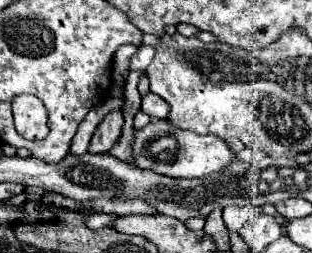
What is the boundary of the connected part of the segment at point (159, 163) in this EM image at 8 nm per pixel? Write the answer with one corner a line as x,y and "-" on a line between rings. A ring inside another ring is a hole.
151,121
145,129
135,131
133,141
135,163
141,169
151,169
159,175
175,177
175,179
197,179
207,173
219,173
219,169
227,169
231,161
237,161
237,155
231,147
215,135
197,135
191,131
175,129
169,121

